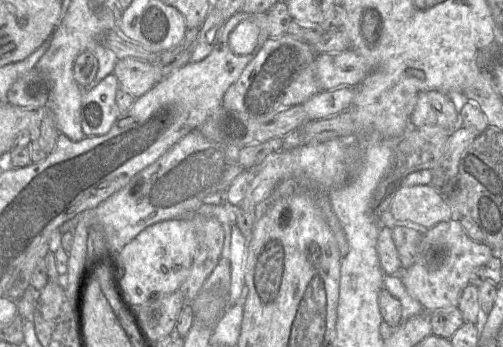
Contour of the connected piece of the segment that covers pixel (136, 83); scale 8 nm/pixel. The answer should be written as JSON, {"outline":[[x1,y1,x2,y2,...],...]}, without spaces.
{"outline":[[140,59,118,60,113,73,118,79,119,88,135,98,146,94,161,80,155,65]]}

